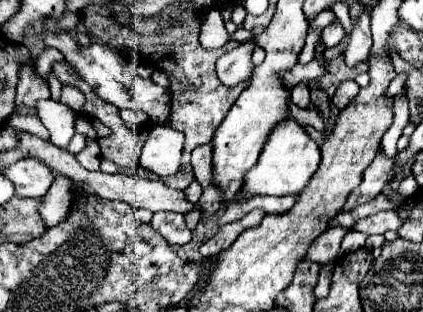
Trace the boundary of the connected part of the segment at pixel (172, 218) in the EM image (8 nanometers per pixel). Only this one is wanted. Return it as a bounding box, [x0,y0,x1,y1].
[150,211,192,245]

